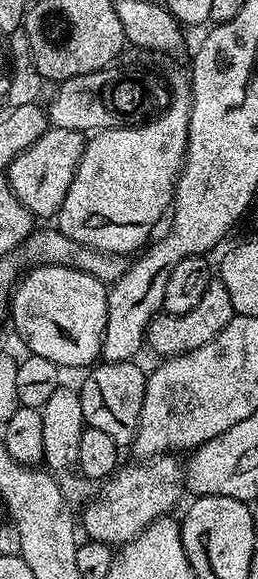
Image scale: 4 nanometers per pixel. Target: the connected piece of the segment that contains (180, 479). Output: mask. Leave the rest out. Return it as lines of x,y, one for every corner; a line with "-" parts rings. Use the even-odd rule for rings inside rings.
173,454
155,455
145,461
134,461
131,467
123,466
101,484
102,492
82,511
80,527
87,531
95,543
121,545
130,542
149,523
169,516
170,511
184,495
184,467
174,460

